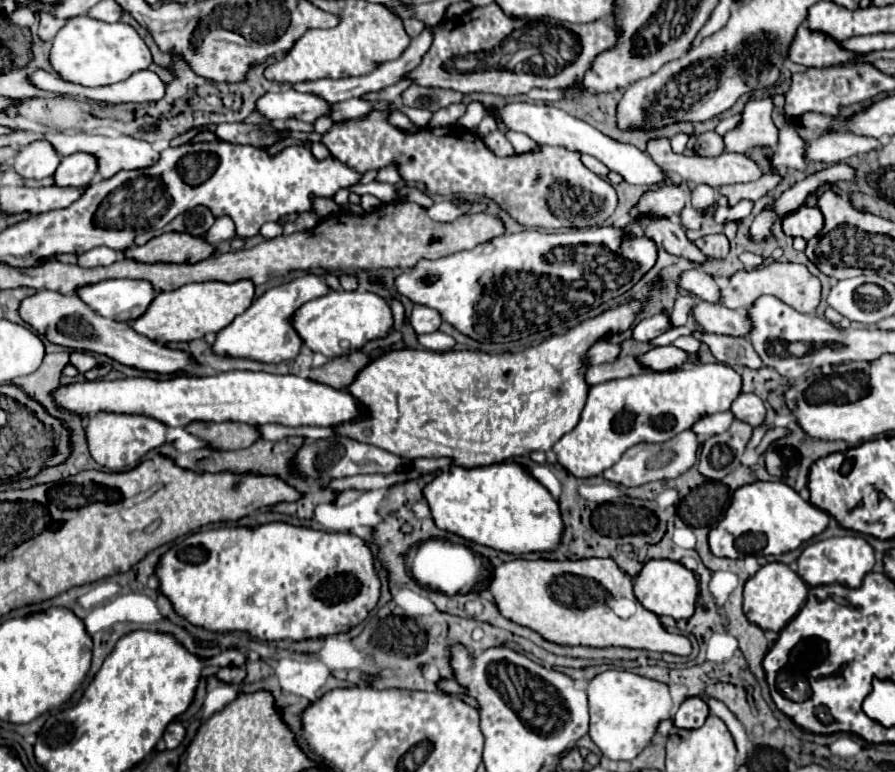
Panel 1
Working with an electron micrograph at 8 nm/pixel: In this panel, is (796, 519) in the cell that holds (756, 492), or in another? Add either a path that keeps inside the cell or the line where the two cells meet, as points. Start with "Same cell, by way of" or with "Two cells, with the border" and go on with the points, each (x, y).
Same cell, by way of (770, 519)

